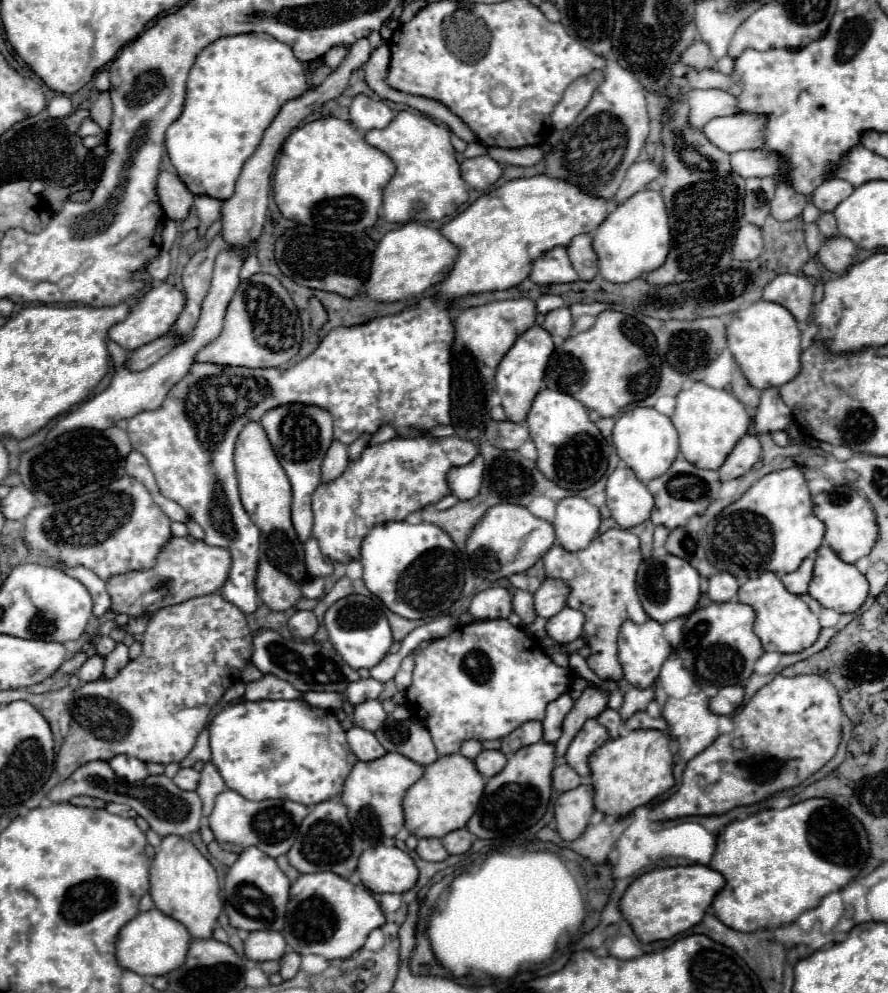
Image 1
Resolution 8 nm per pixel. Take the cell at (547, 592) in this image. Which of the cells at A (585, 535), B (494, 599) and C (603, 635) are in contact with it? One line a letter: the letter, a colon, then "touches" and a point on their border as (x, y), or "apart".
A: apart
B: apart
C: touches (562, 580)

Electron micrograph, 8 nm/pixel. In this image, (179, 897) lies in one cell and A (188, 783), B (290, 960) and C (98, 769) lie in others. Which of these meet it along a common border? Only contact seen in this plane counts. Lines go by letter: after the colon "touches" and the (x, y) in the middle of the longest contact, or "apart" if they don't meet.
A: apart
B: apart
C: touches (174, 834)

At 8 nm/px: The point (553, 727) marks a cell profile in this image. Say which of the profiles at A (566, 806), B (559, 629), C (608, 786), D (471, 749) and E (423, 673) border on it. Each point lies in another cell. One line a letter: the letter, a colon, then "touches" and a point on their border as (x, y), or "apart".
A: apart
B: apart
C: apart
D: apart
E: touches (550, 702)

